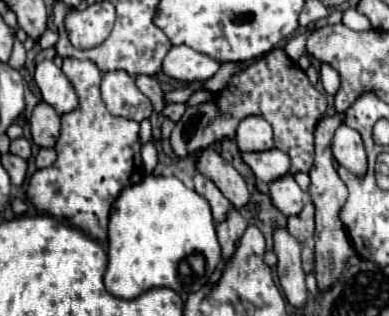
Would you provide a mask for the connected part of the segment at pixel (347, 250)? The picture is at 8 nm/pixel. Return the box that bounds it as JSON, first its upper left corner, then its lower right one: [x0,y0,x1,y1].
[308,113,354,288]

